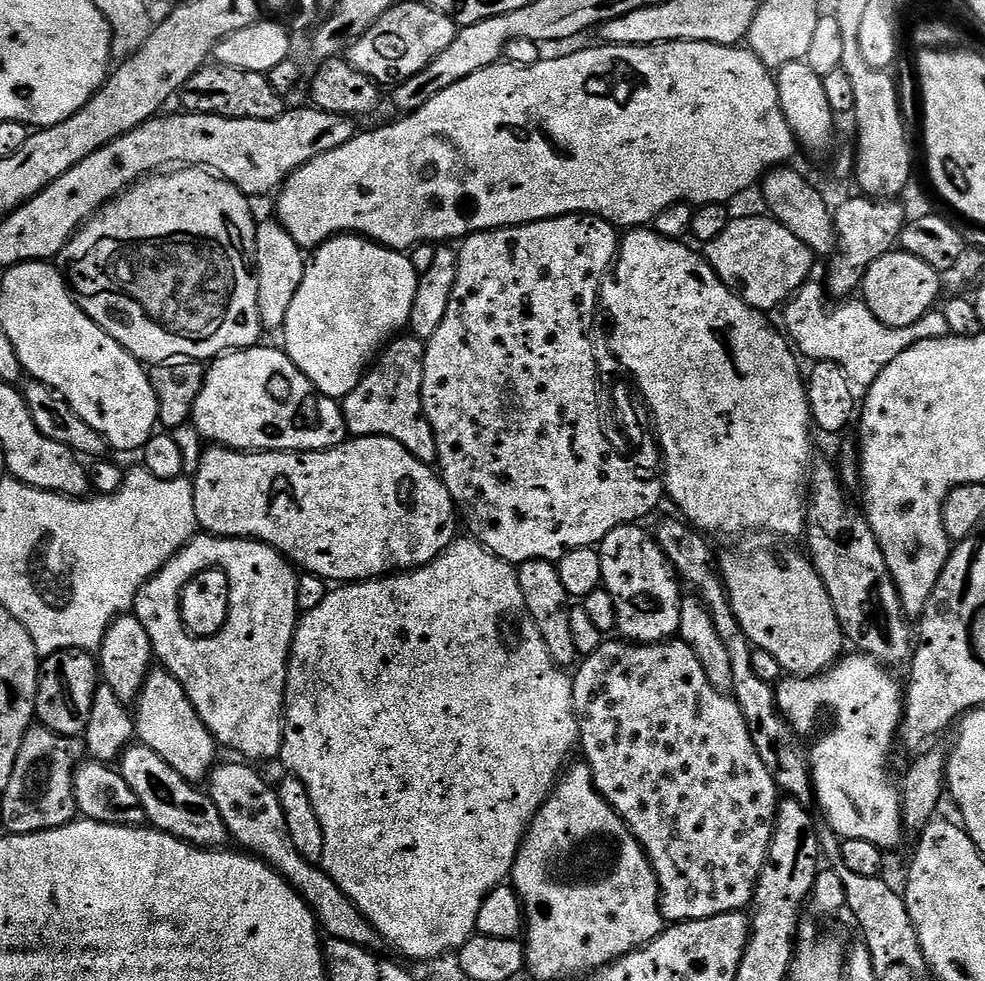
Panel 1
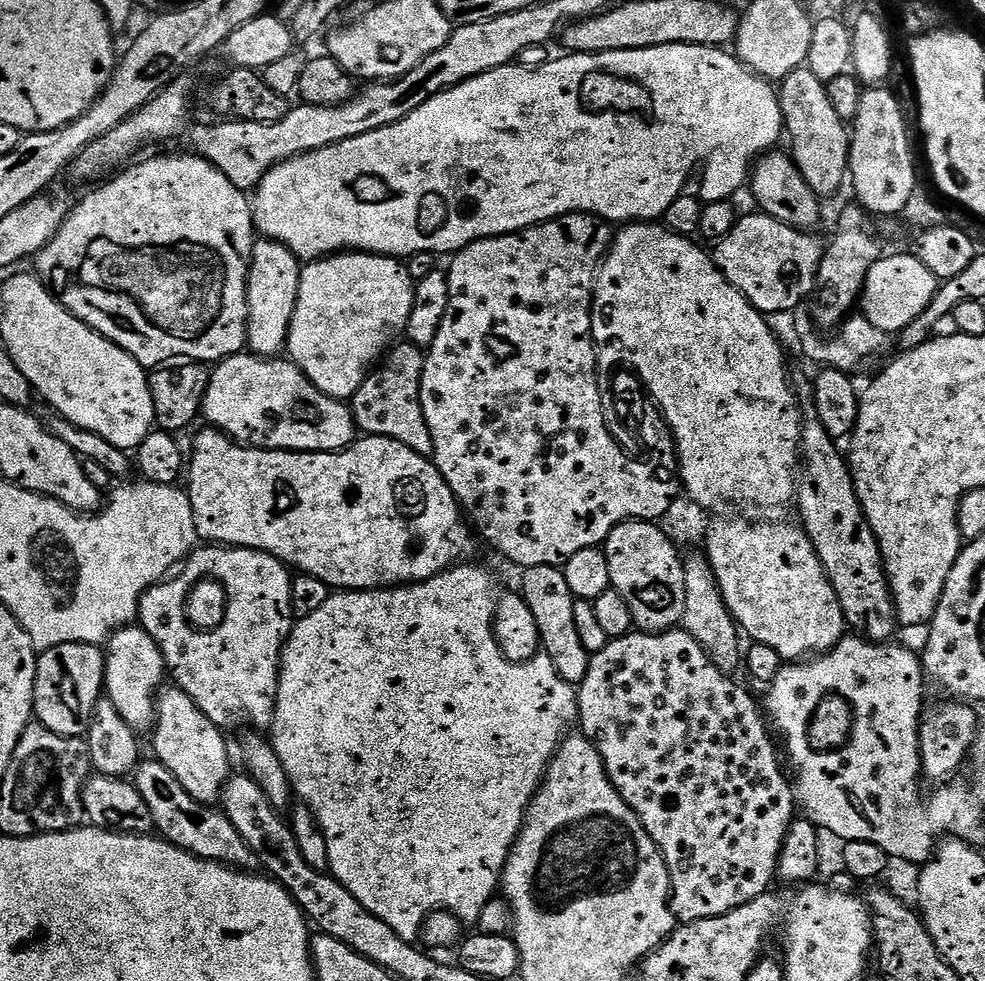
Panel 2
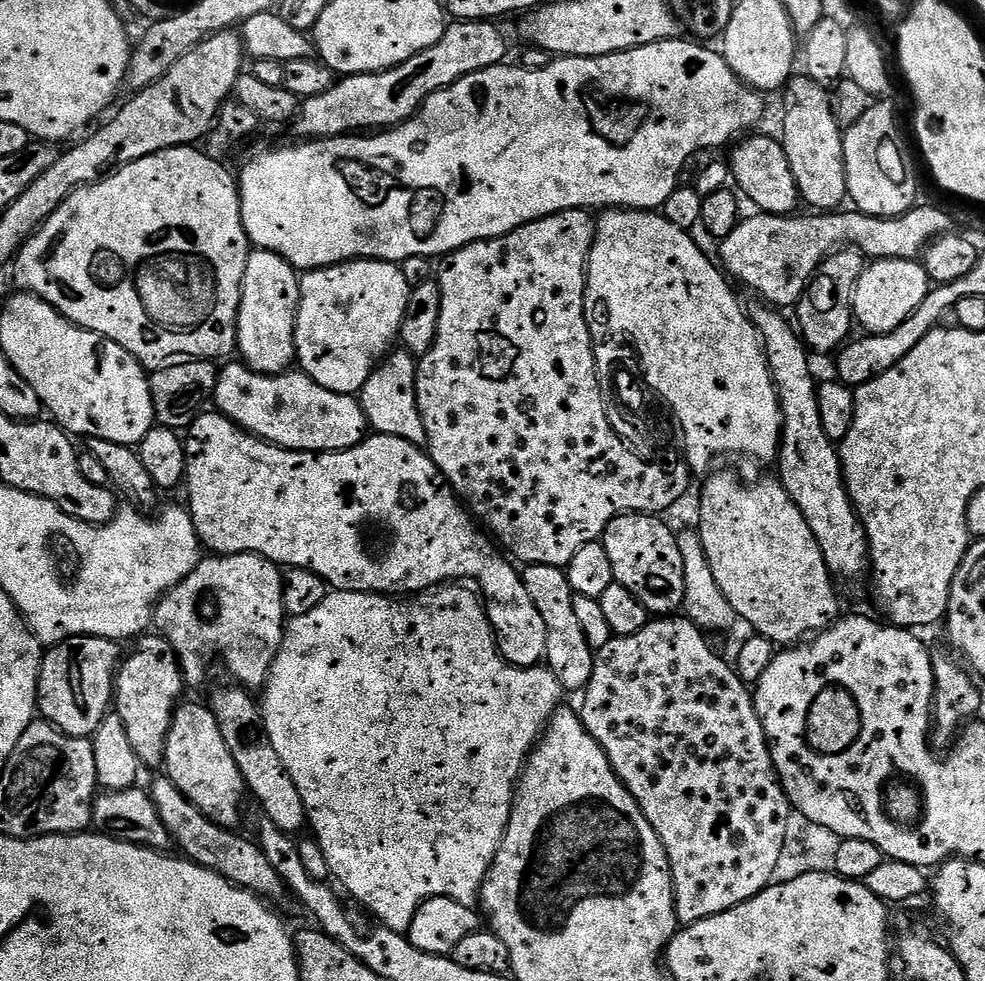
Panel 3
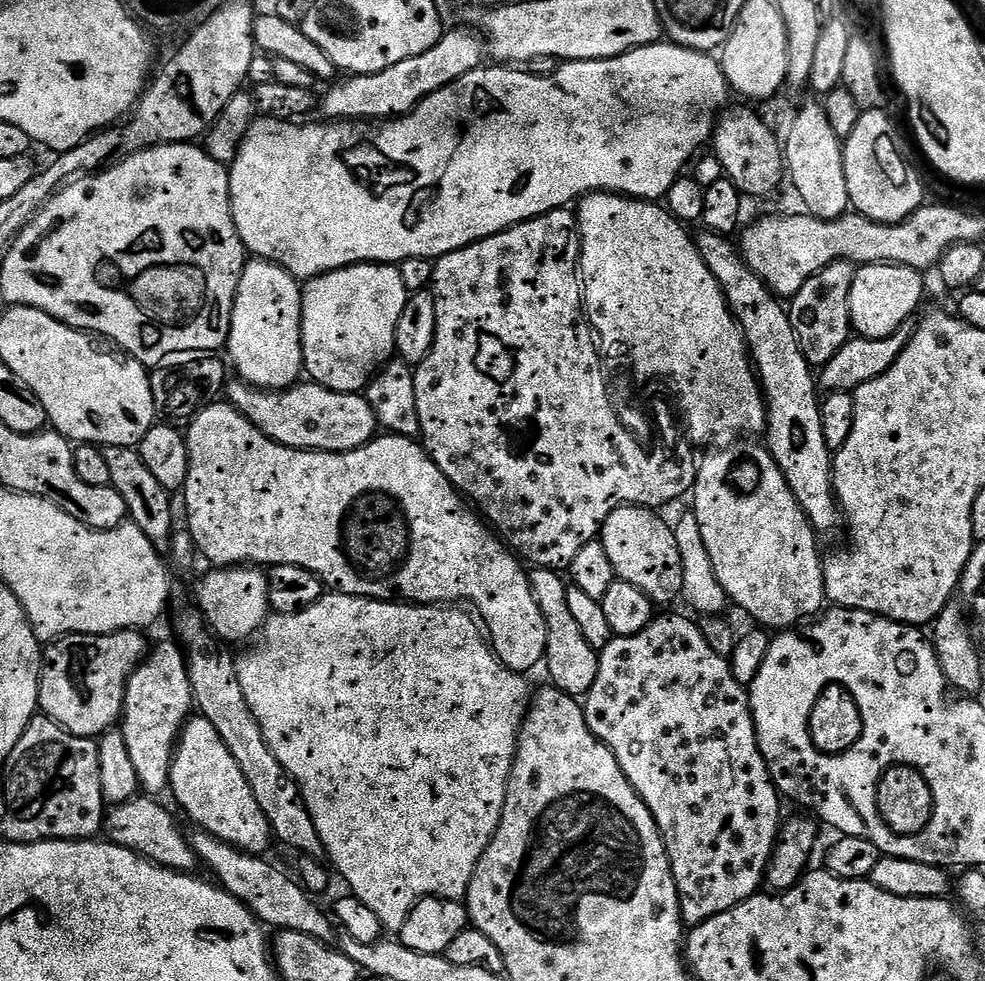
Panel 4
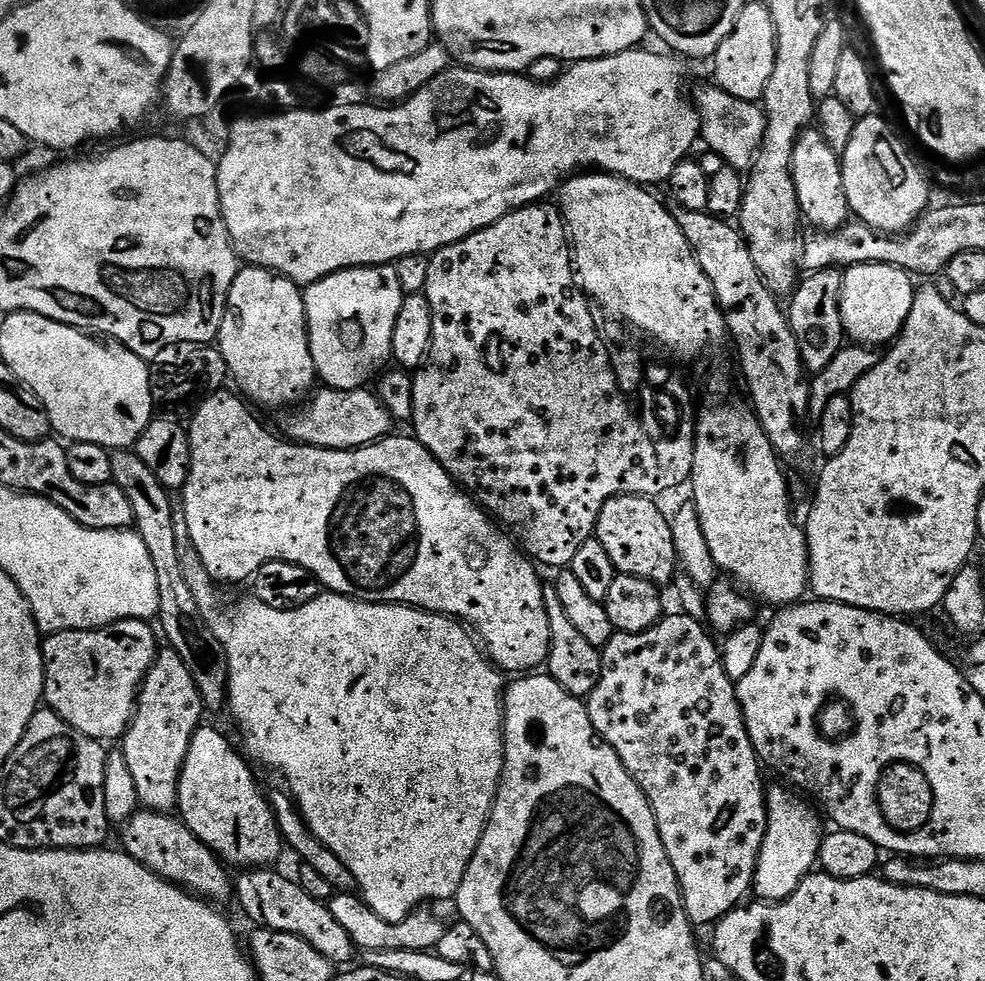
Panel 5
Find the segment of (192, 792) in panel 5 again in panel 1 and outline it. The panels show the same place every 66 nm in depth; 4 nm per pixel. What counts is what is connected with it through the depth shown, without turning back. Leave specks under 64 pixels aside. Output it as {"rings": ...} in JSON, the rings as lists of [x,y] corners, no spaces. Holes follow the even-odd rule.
{"rings":[[[163,666],[153,667],[147,678],[144,679],[140,694],[134,701],[134,719],[139,743],[154,750],[162,758],[166,758],[166,762],[170,762],[170,766],[174,766],[174,770],[178,770],[178,774],[182,774],[182,778],[186,778],[192,784],[199,785],[201,782],[207,781],[208,775],[212,773],[212,769],[218,763],[218,757],[216,757],[218,745],[208,727],[202,722],[198,710],[194,710],[186,690]]]}

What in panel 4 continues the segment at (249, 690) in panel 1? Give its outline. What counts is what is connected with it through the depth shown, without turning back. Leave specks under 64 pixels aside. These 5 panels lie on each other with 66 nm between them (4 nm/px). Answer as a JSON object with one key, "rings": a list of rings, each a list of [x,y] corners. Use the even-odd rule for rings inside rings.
{"rings":[[[256,566],[217,567],[208,571],[212,572],[201,578],[194,600],[195,607],[204,613],[208,627],[221,640],[233,645],[250,639],[252,635],[255,637],[270,619],[267,575]]]}

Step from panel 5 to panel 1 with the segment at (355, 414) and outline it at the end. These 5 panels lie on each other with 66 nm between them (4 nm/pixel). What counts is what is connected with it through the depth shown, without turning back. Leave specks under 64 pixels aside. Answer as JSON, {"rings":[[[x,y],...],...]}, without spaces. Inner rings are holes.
{"rings":[[[242,348],[235,352],[225,352],[222,356],[217,356],[215,360],[207,365],[204,373],[204,380],[200,384],[200,390],[196,394],[196,401],[192,404],[191,427],[196,427],[196,432],[204,440],[212,440],[213,445],[221,448],[232,448],[236,452],[251,452],[259,450],[262,452],[325,452],[328,448],[336,448],[339,444],[345,443],[346,429],[344,426],[344,409],[335,400],[328,396],[321,396],[310,390],[307,378],[300,373],[298,366],[289,358],[288,353],[276,348]]]}

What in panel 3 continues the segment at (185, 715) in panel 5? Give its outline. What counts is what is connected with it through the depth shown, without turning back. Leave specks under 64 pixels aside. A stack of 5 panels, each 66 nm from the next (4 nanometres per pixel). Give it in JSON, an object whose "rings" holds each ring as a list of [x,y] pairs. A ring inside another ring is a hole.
{"rings":[[[160,634],[152,635],[139,637],[135,641],[136,649],[123,657],[114,685],[114,712],[122,718],[122,726],[126,726],[126,734],[130,734],[130,746],[134,746],[141,765],[159,769],[164,762],[172,715],[181,703],[186,681],[173,641]]]}

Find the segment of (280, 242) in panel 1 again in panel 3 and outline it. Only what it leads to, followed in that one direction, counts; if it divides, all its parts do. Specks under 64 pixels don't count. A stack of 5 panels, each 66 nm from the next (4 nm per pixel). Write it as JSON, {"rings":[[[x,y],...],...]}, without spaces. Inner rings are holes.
{"rings":[[[265,248],[249,251],[246,274],[240,287],[240,309],[236,319],[239,359],[254,372],[278,376],[296,360],[296,315],[300,309],[300,276],[286,258]]]}

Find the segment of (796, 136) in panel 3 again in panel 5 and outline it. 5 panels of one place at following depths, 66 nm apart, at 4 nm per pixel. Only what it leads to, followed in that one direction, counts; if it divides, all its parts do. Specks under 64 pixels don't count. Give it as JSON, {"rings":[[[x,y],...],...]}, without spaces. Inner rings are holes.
{"rings":[[[806,130],[796,140],[792,155],[792,181],[798,194],[800,215],[821,232],[836,232],[850,220],[846,190],[842,182],[841,157],[830,148],[819,130]]]}

